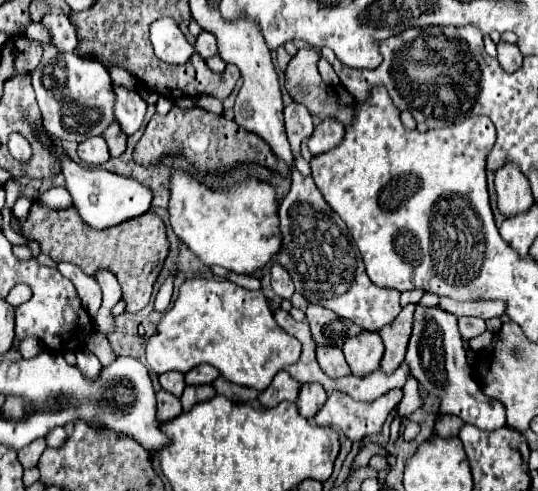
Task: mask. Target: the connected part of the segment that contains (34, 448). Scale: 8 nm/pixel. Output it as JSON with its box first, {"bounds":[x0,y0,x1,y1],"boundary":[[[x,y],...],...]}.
{"bounds":[18,439,46,469],"boundary":[[[36,439],[34,443],[30,443],[28,447],[20,449],[18,451],[18,459],[22,463],[24,469],[30,469],[30,467],[36,467],[38,465],[38,459],[42,455],[42,451],[46,449],[46,441],[44,439]]]}

